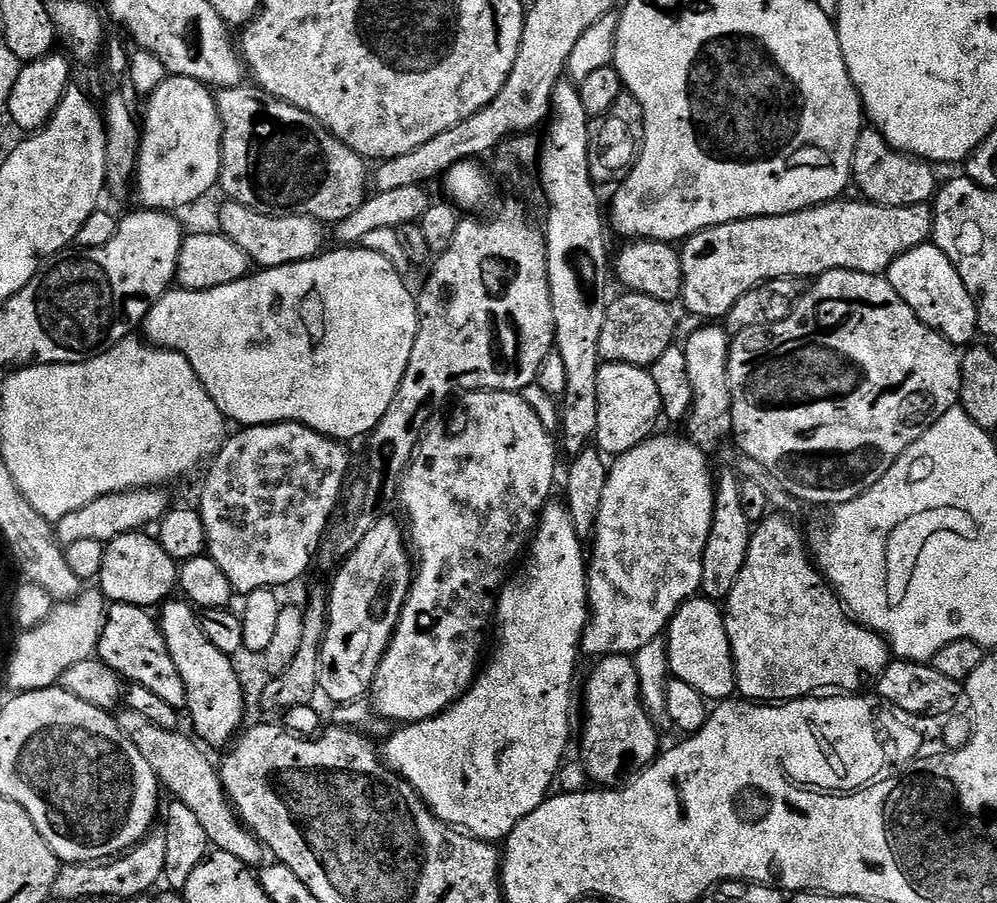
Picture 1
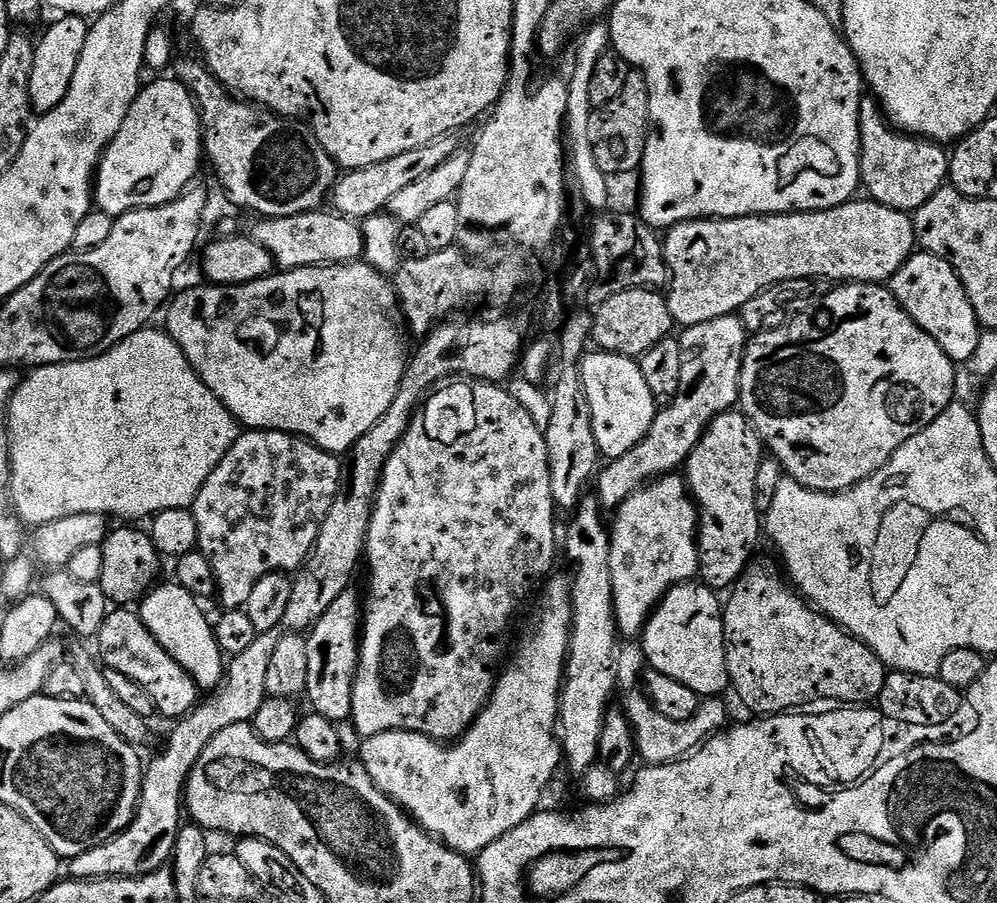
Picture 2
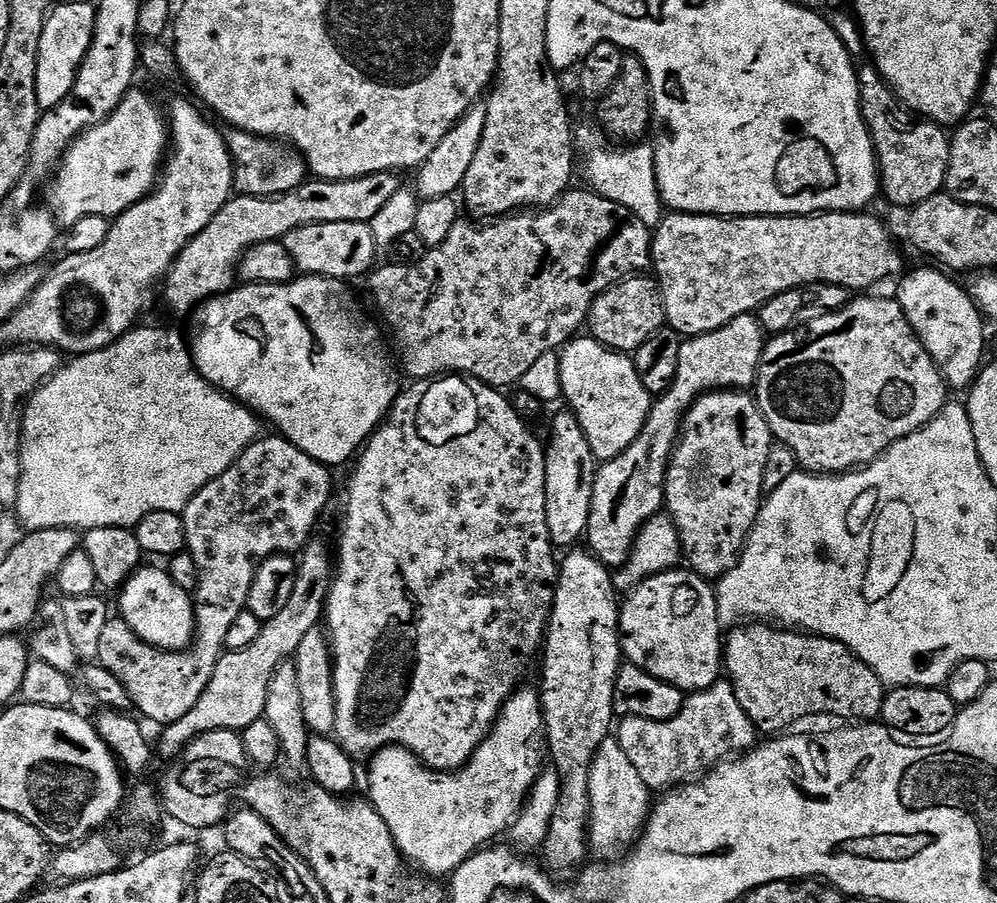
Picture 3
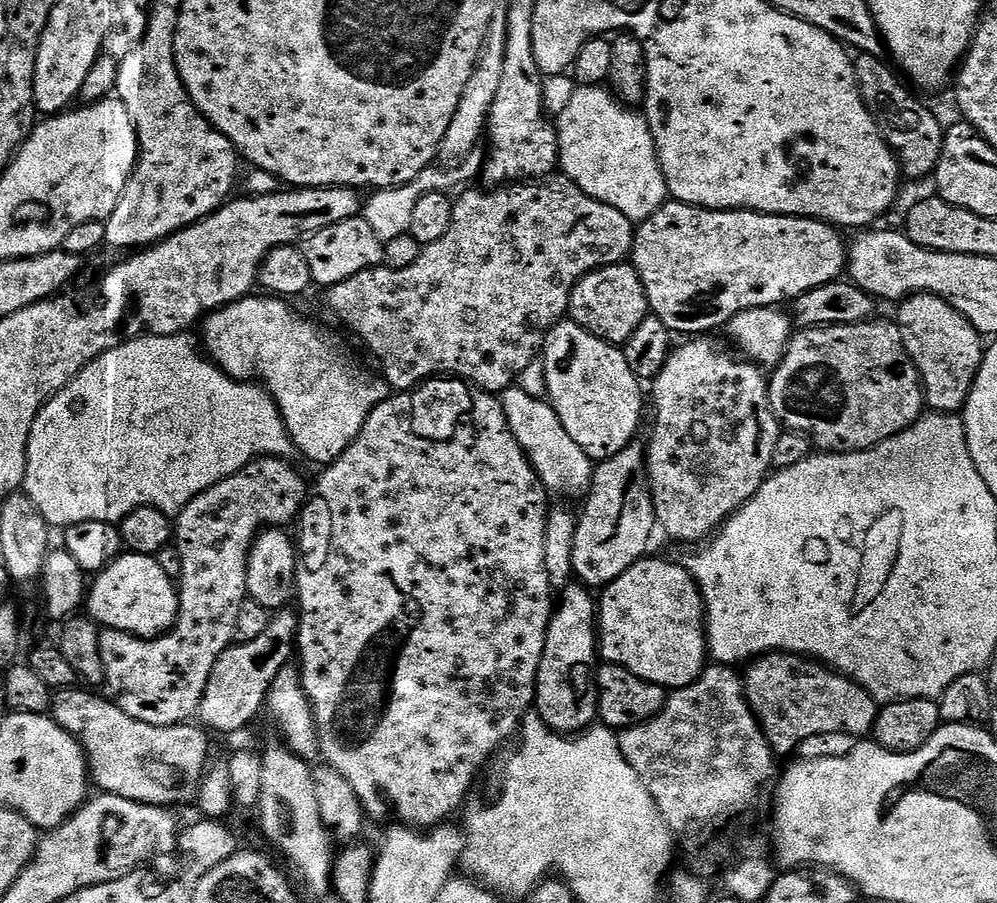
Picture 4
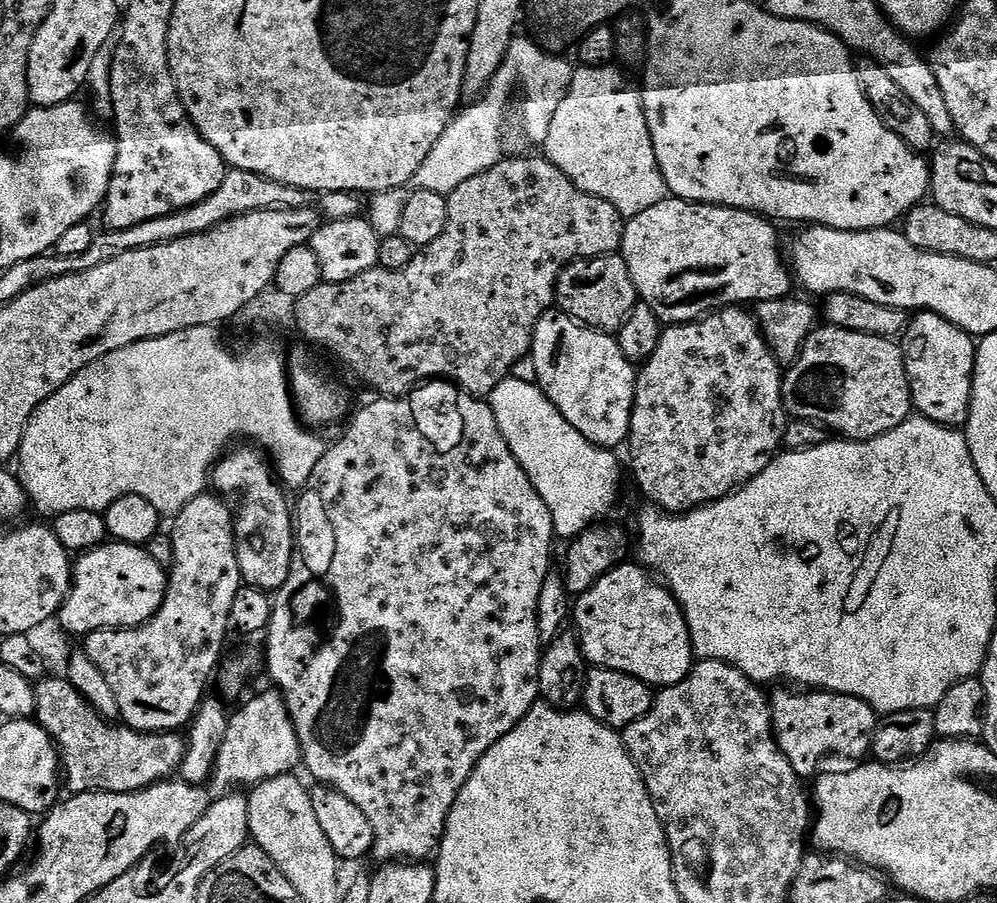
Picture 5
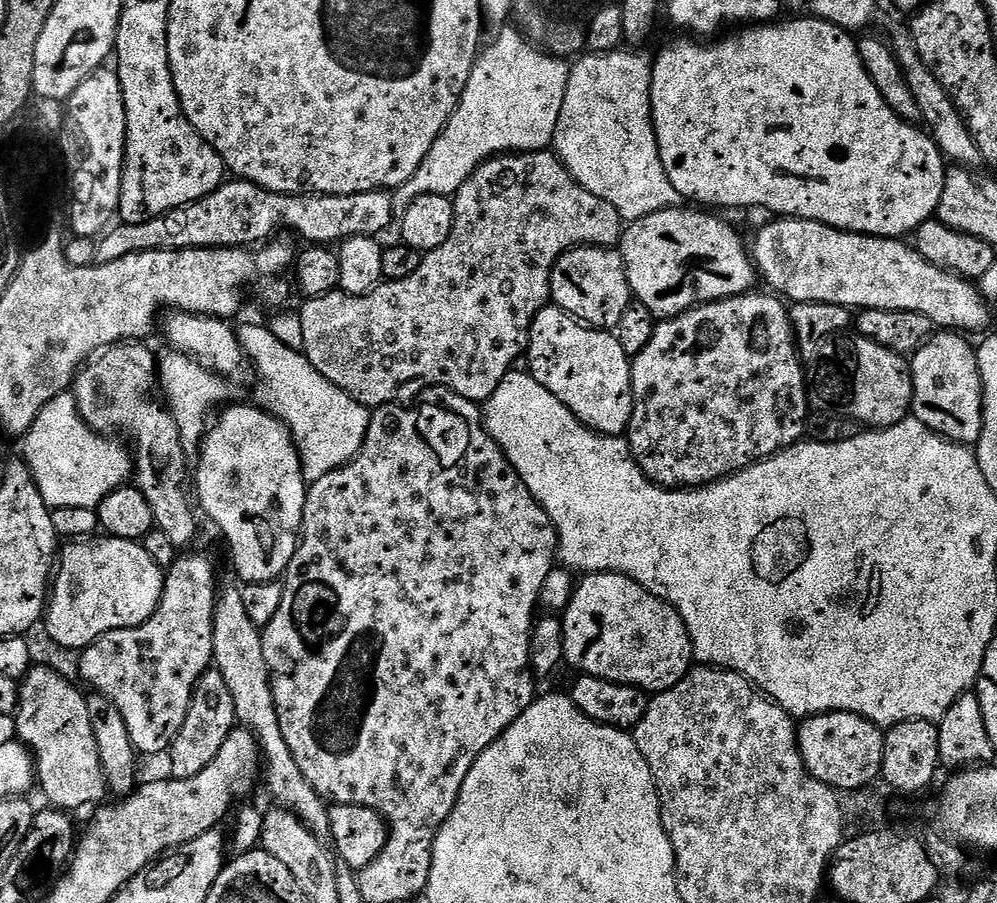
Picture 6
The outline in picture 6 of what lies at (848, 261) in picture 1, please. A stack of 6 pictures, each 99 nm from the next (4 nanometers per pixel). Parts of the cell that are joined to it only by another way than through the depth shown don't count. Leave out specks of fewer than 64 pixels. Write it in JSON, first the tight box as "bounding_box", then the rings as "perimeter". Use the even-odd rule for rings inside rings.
{"bounding_box":[618,206,758,316],"perimeter":[[[677,206],[652,213],[625,227],[618,250],[626,266],[628,285],[633,297],[645,304],[653,316],[680,316],[698,304],[741,296],[757,287],[758,273],[749,245],[716,216],[719,215],[708,210]]]}

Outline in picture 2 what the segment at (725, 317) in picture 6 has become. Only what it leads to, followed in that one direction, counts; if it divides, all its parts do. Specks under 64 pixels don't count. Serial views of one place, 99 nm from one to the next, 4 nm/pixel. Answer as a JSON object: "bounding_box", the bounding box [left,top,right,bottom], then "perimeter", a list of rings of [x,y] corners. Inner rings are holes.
{"bounding_box":[686,410,762,589],"perimeter":[[[733,410],[715,416],[698,446],[688,455],[686,483],[698,509],[698,576],[707,588],[731,589],[748,569],[760,536],[762,540],[762,513],[755,506],[755,482],[762,461],[760,452],[760,435],[743,412]]]}

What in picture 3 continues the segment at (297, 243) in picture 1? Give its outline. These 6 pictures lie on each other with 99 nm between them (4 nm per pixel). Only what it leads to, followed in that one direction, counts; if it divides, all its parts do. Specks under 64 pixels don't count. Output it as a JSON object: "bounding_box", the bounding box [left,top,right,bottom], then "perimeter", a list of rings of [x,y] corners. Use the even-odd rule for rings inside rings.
{"bounding_box":[282,222,378,282],"perimeter":[[[318,222],[298,226],[284,236],[282,243],[297,269],[310,276],[328,276],[331,280],[352,282],[355,276],[363,277],[377,263],[375,260],[378,249],[374,242],[371,223]]]}

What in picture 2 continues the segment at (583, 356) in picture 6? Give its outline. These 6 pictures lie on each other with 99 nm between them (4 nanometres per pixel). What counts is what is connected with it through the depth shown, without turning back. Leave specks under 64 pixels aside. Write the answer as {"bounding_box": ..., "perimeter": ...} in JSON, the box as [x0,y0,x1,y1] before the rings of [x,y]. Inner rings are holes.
{"bounding_box":[580,350,658,461],"perimeter":[[[592,350],[580,361],[580,381],[586,390],[586,402],[590,402],[597,453],[608,456],[604,458],[609,461],[622,458],[646,438],[658,411],[658,402],[650,394],[646,378],[642,378],[639,363],[630,356]]]}

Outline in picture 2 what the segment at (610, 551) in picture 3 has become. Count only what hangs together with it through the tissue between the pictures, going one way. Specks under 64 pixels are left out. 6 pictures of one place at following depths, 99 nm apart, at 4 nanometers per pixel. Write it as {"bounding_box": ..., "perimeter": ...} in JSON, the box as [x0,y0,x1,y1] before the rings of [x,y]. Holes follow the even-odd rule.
{"bounding_box":[598,315,750,509],"perimeter":[[[739,315],[714,318],[710,322],[702,322],[698,326],[684,328],[681,333],[678,339],[682,350],[682,378],[678,382],[678,394],[657,411],[646,438],[642,438],[642,442],[638,442],[634,450],[622,454],[622,458],[605,463],[604,473],[600,476],[600,492],[598,491],[598,499],[605,509],[619,508],[627,496],[643,488],[645,484],[679,469],[676,467],[679,464],[681,467],[687,461],[694,446],[698,446],[698,442],[704,437],[704,432],[712,424],[712,419],[715,416],[721,416],[723,412],[733,411],[740,403],[740,375],[750,333],[744,329]]]}

